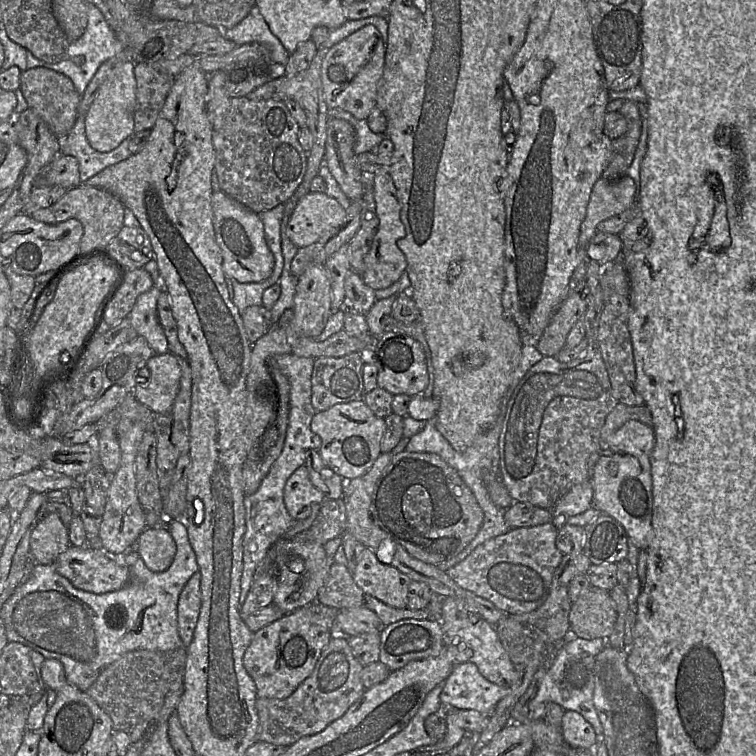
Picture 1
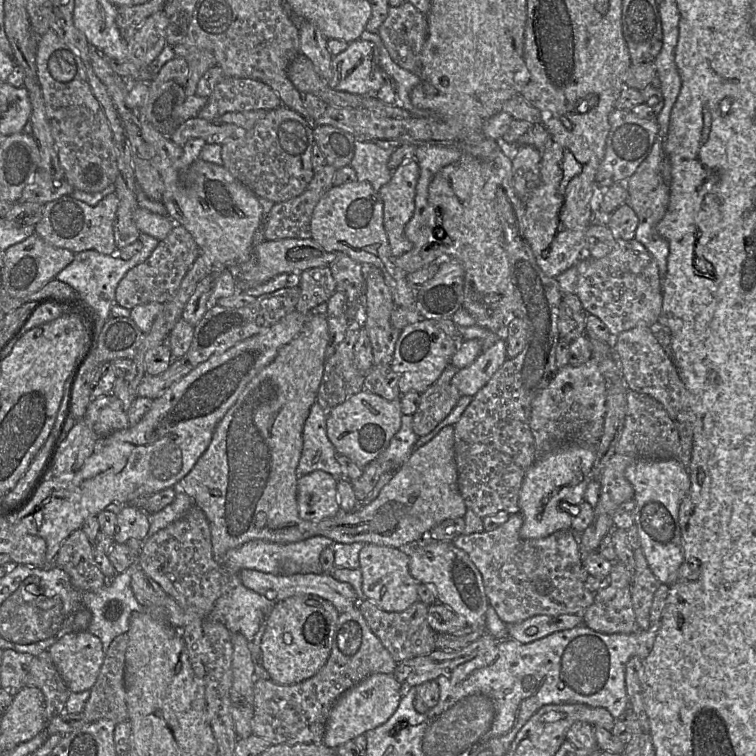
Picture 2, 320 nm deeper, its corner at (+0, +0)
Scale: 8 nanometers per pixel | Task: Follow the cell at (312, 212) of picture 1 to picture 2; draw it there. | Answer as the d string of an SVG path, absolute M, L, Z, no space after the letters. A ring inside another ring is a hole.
M354 181L331 187L313 210L310 222L311 239L324 251L344 253L361 265L378 268L389 288L395 307L414 304L415 290L406 280L406 273L391 262L390 247L383 226L383 202L370 183Z

